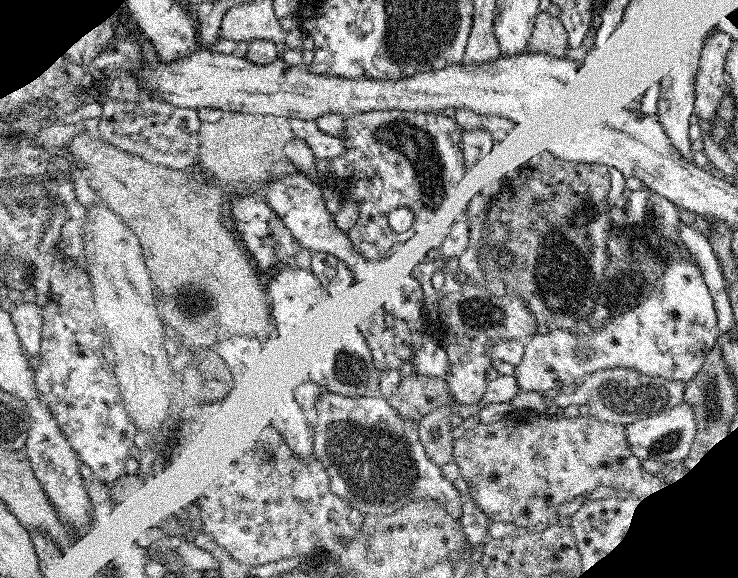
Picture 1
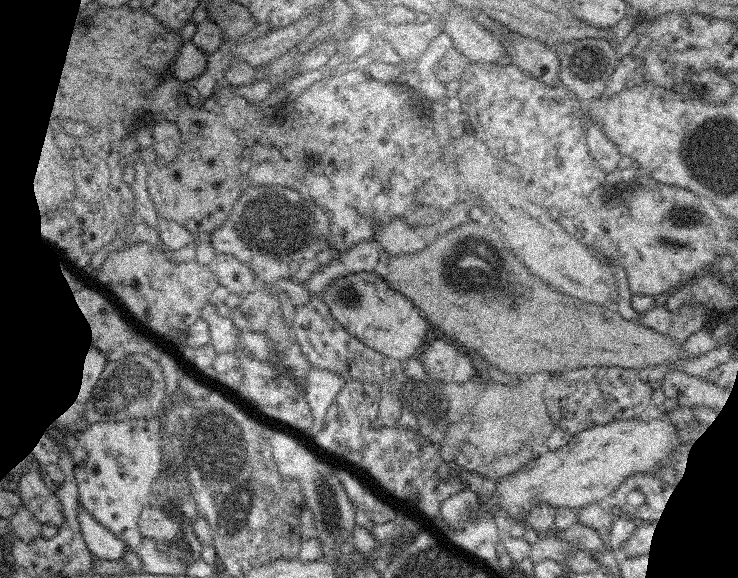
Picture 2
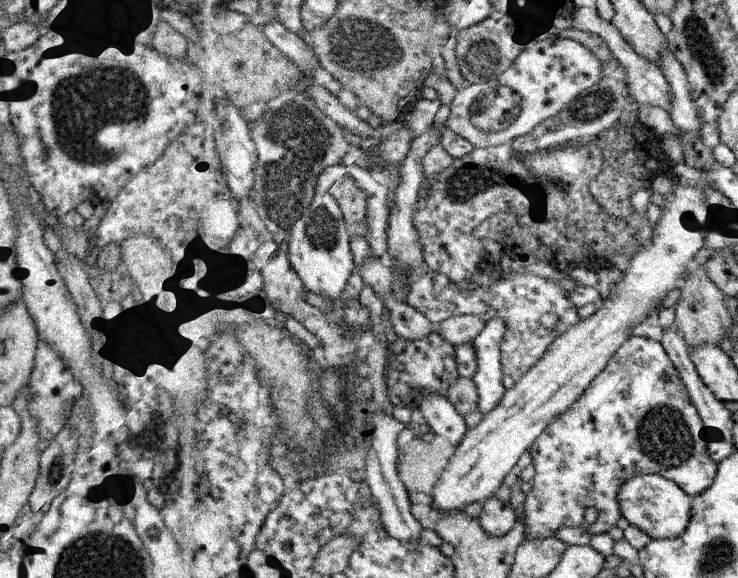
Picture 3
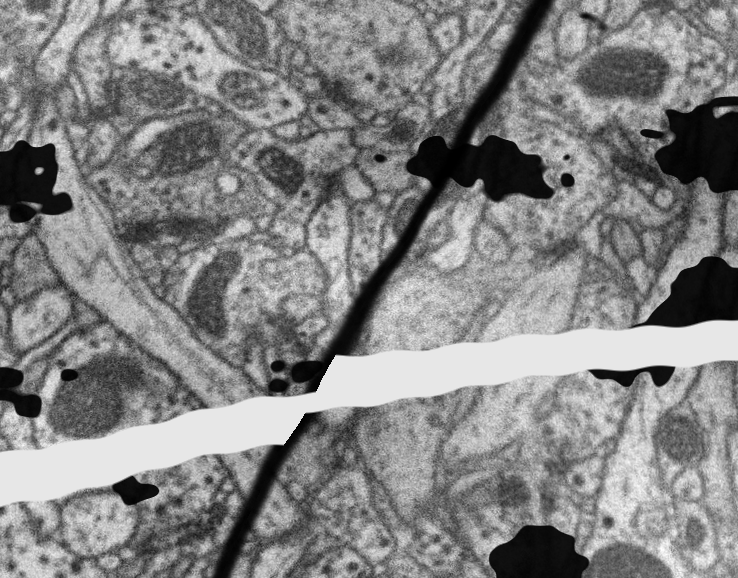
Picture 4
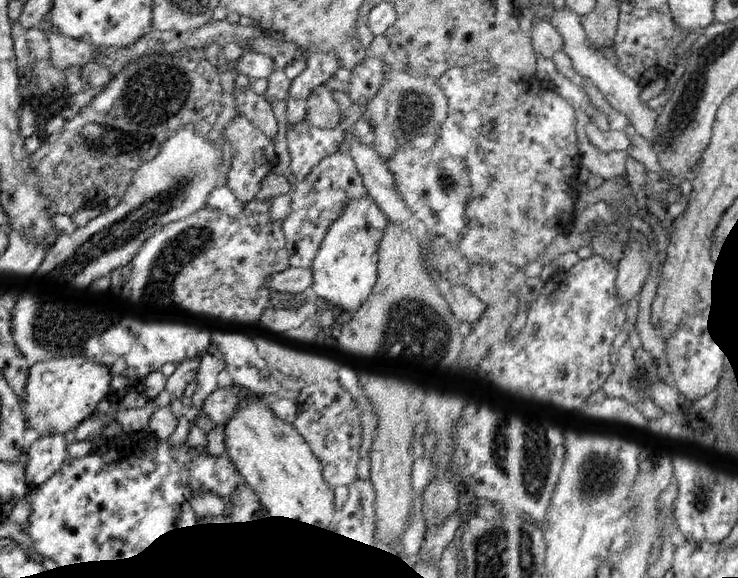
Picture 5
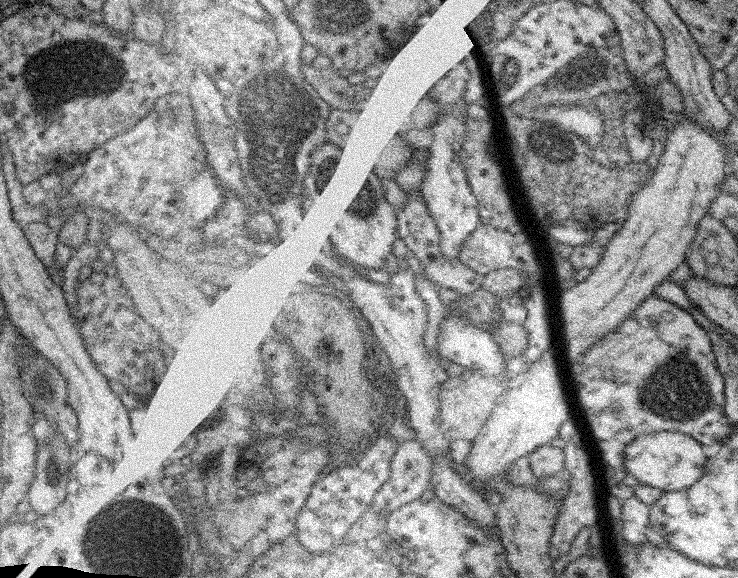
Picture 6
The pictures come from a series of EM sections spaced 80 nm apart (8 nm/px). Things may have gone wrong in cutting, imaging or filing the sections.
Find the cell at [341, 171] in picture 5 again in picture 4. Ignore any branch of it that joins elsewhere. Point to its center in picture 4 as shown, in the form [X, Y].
[367, 219]

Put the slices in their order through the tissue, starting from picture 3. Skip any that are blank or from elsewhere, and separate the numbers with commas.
3, 6, 4, 1, 2, 5

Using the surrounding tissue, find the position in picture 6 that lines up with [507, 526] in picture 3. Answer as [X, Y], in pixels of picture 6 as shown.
[558, 474]

